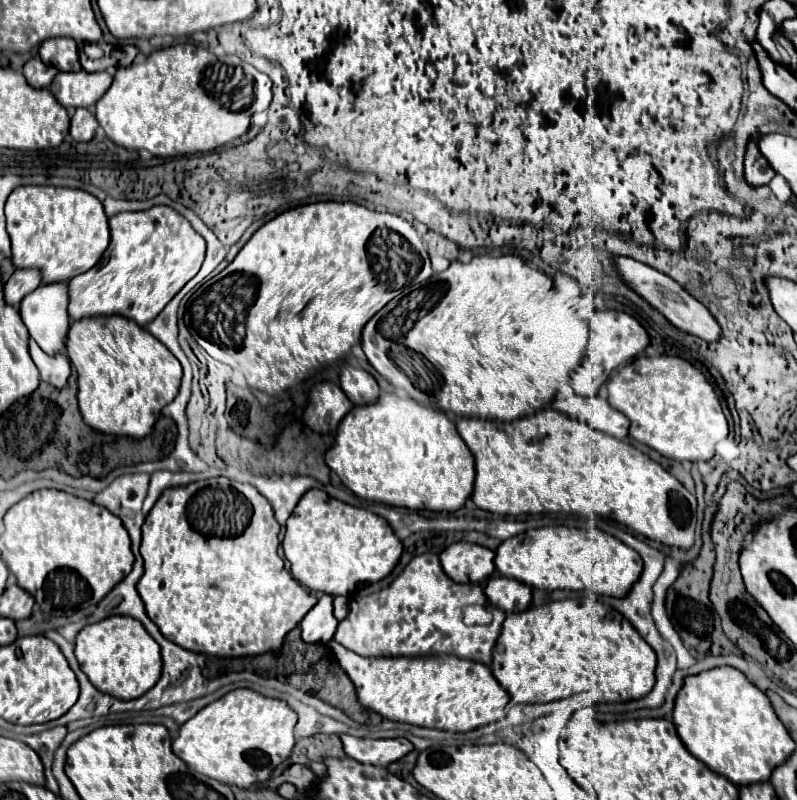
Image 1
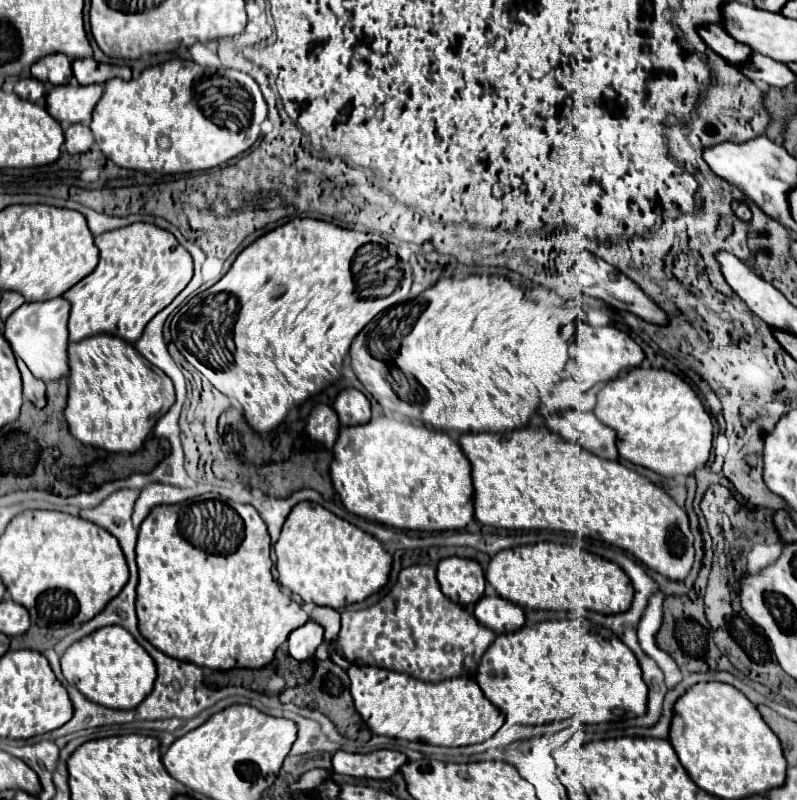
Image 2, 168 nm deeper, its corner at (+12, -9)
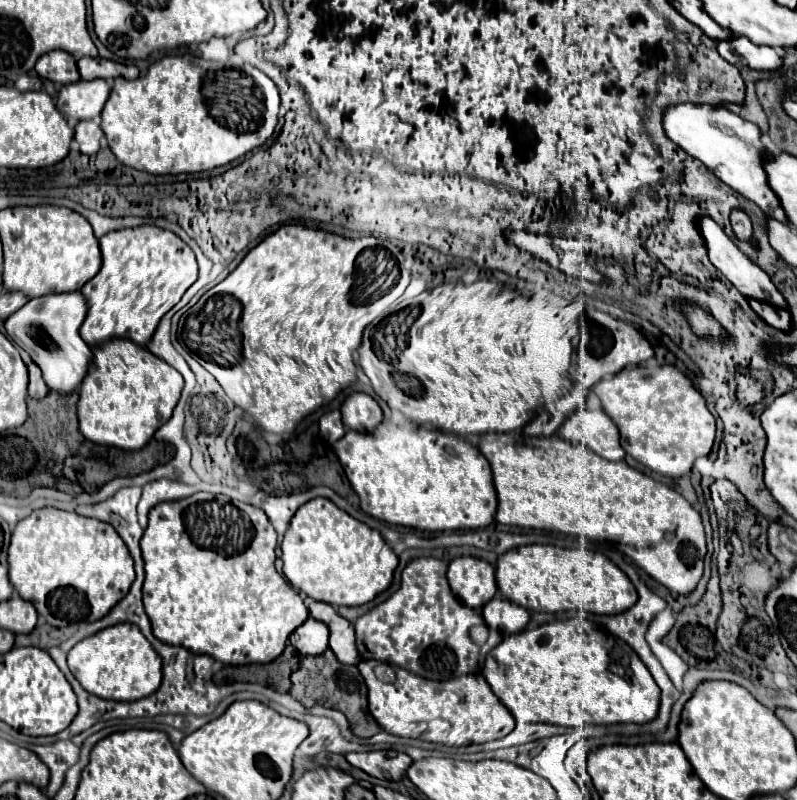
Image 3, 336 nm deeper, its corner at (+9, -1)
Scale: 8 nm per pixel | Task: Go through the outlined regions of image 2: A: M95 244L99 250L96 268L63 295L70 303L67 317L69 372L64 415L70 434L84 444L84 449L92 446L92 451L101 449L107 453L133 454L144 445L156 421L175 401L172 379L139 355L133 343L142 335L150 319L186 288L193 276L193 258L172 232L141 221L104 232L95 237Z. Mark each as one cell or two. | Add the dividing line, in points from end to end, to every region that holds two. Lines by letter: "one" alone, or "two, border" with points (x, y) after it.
A: two, border (70, 342), (98, 332), (108, 332), (132, 343)

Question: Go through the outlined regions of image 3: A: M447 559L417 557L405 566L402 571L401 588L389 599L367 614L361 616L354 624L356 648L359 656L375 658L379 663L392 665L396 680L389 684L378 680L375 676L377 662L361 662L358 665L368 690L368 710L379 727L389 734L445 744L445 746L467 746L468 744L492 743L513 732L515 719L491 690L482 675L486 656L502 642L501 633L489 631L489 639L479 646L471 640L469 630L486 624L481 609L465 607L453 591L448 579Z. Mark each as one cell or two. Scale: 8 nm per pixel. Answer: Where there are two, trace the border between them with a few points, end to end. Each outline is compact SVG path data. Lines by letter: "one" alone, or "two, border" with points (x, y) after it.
A: two, border (392, 666), (397, 665), (417, 675), (433, 680), (449, 679), (466, 673), (481, 674)

